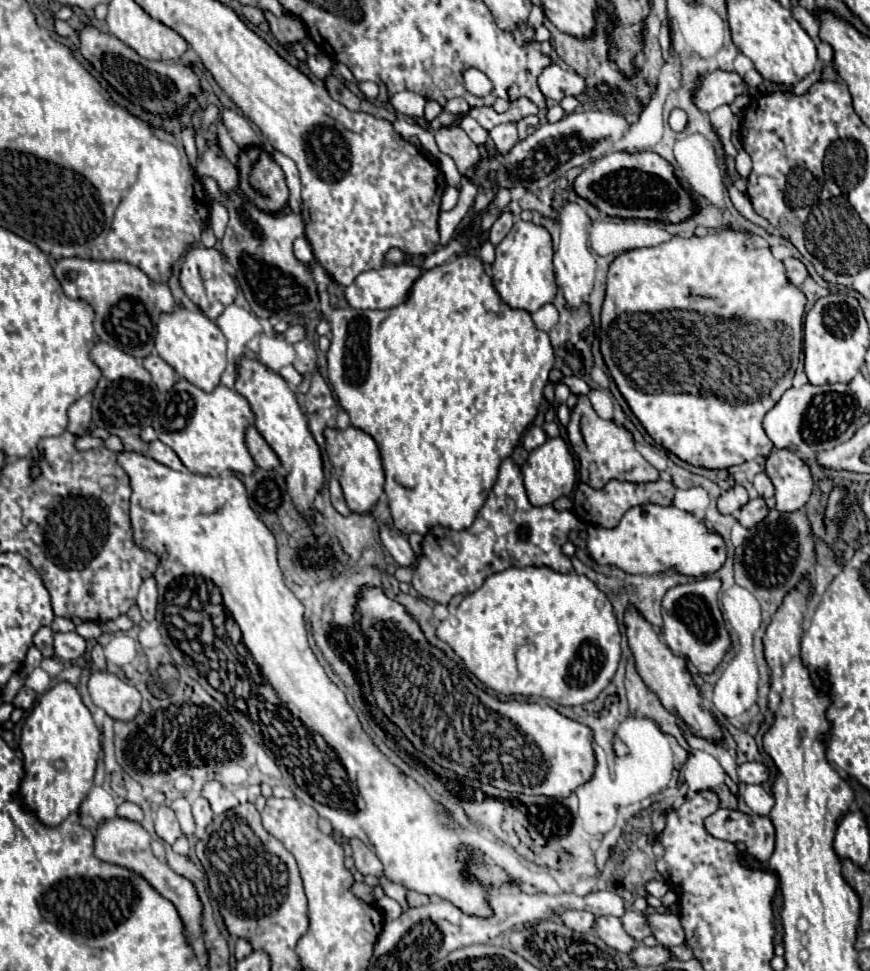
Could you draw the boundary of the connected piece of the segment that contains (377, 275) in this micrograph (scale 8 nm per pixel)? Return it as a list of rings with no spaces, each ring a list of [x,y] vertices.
[[[388,264],[378,270],[362,272],[346,290],[352,308],[386,310],[404,302],[406,292],[424,270],[416,264]]]

